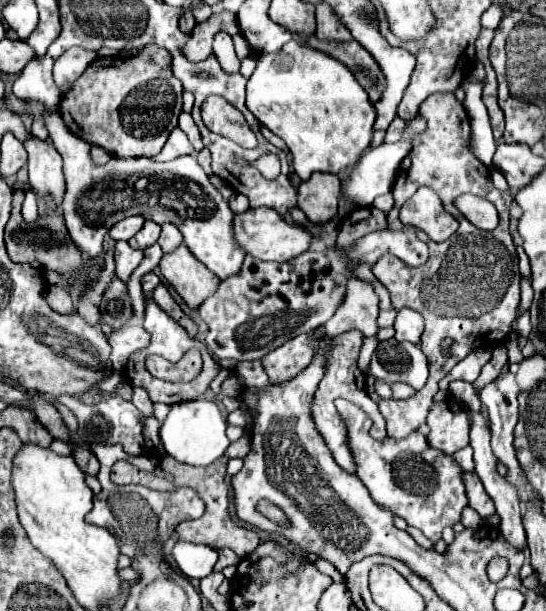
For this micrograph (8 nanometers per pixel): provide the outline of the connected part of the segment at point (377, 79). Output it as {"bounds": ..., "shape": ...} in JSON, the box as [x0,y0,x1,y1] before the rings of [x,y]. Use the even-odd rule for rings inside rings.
{"bounds":[309,37,385,103],"shape":[[[311,37],[309,45],[317,51],[323,51],[323,53],[339,59],[345,67],[349,67],[353,71],[355,79],[359,81],[359,85],[367,91],[369,101],[371,103],[379,101],[379,97],[385,89],[385,77],[377,65],[377,61],[371,57],[371,53],[367,53],[367,49],[363,49],[357,41],[337,45],[333,41],[319,41],[317,37]]]}

